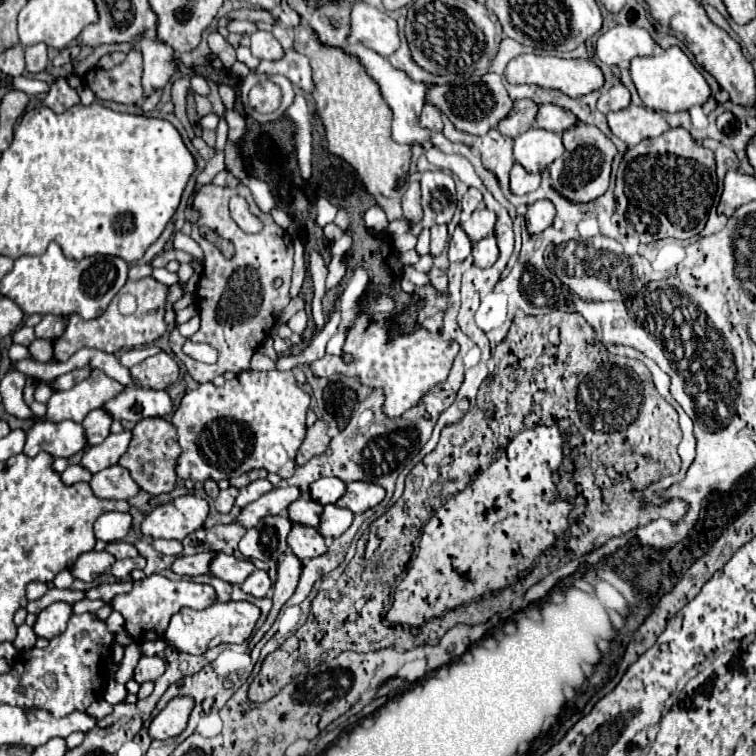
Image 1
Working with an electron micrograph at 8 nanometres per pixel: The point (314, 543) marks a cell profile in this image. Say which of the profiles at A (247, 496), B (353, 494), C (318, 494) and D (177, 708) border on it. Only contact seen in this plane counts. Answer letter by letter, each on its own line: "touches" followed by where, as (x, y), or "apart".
A: apart
B: apart
C: apart
D: apart

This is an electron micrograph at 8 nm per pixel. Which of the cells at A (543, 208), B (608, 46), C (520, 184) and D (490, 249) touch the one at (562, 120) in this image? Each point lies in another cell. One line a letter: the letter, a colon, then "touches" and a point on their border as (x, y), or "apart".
A: apart
B: apart
C: apart
D: apart

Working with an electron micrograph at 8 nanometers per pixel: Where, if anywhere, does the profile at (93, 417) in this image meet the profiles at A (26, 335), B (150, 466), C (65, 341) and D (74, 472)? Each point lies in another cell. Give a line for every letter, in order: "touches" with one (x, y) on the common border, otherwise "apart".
A: apart
B: apart
C: apart
D: apart

